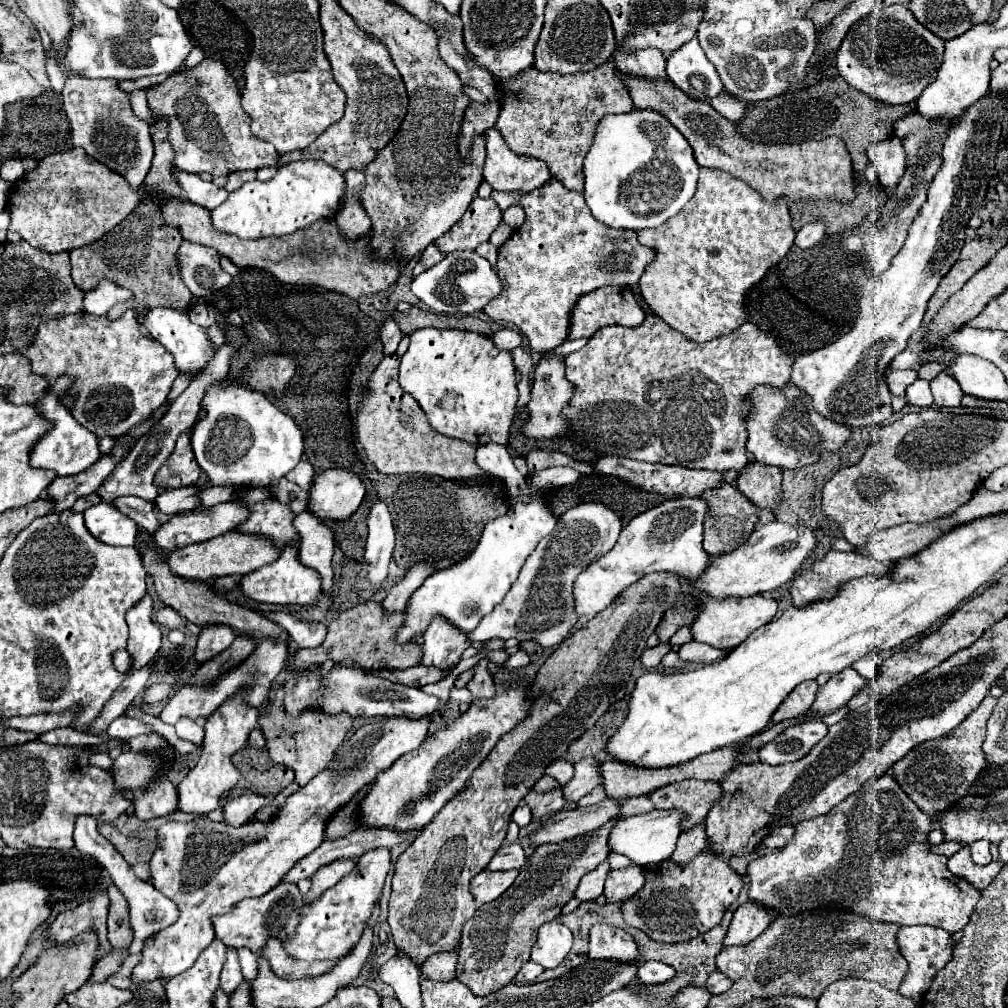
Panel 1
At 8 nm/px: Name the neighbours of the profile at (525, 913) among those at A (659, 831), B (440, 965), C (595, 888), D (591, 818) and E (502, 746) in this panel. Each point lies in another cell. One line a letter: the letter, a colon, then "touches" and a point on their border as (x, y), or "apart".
A: touches (610, 834)
B: touches (456, 964)
C: touches (586, 873)
D: touches (580, 834)
E: touches (464, 924)

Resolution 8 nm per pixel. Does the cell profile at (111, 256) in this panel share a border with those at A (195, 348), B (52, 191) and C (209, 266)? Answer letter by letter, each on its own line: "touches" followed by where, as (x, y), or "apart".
A: touches (153, 309)
B: touches (108, 231)
C: touches (180, 273)

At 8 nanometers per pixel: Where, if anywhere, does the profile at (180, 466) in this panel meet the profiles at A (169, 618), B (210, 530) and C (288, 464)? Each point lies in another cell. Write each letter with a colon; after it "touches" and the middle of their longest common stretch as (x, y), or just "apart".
A: apart
B: apart
C: touches (194, 452)

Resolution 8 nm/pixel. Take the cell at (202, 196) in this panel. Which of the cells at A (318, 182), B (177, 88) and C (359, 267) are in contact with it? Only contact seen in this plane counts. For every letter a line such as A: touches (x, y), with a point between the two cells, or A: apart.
A: touches (220, 203)
B: touches (187, 171)
C: touches (196, 203)

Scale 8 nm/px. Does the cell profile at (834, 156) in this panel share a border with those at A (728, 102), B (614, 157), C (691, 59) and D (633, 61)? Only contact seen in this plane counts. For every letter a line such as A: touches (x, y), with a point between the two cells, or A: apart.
A: touches (718, 111)
B: touches (676, 129)
C: touches (686, 94)
D: touches (645, 79)

